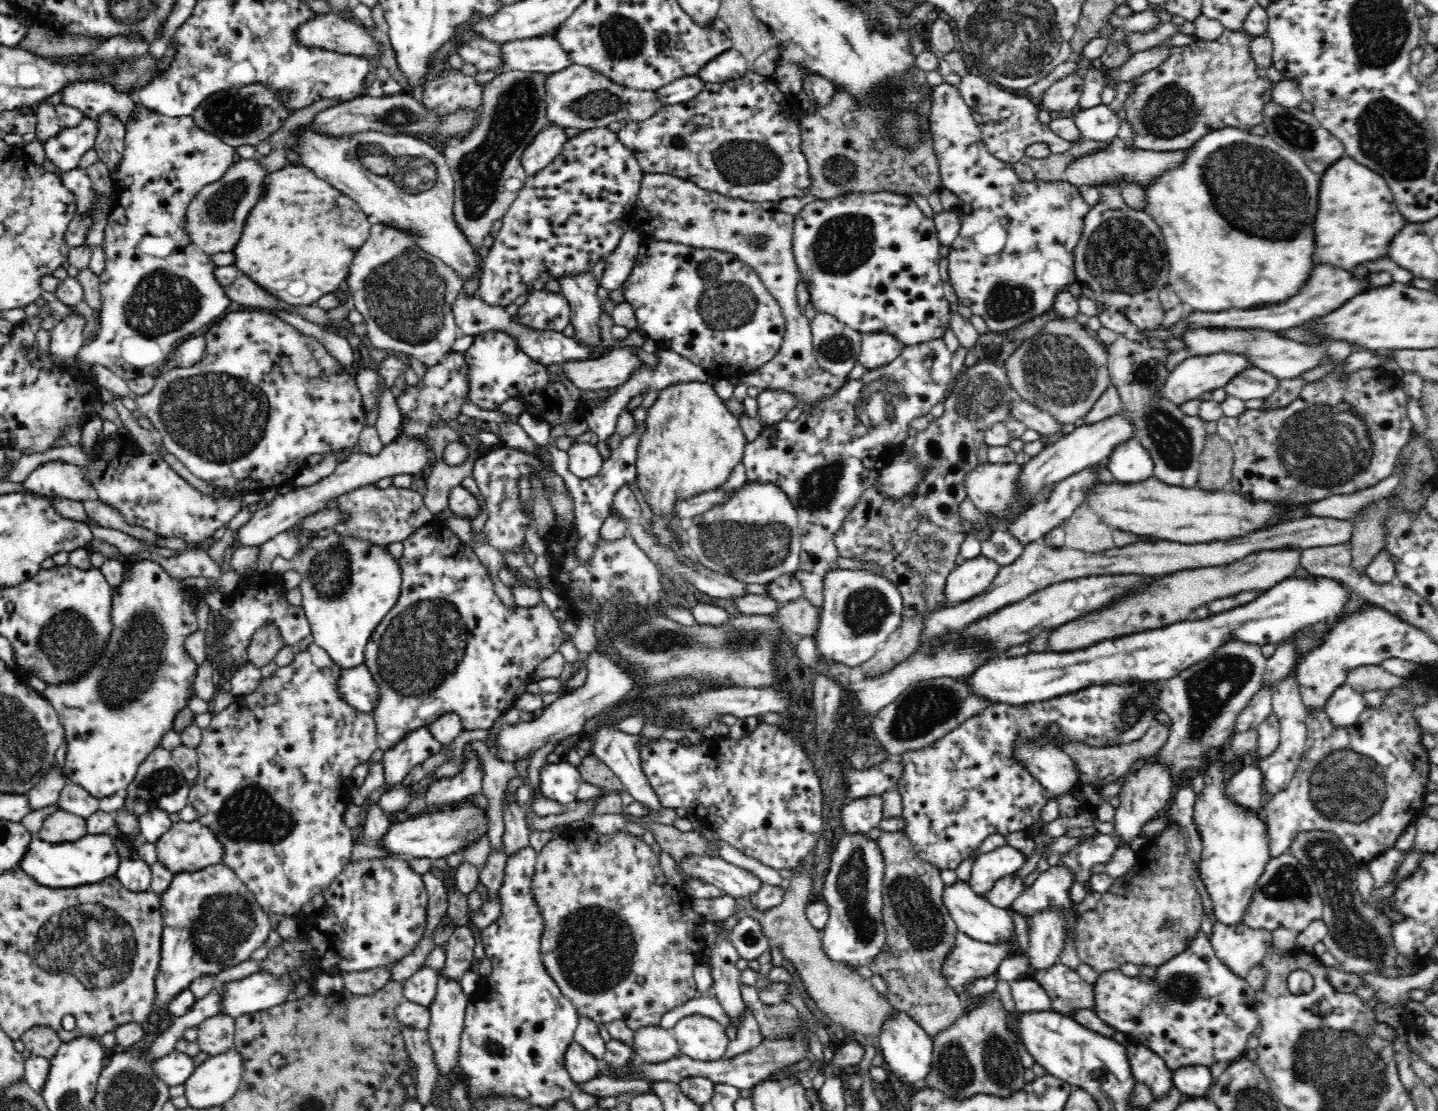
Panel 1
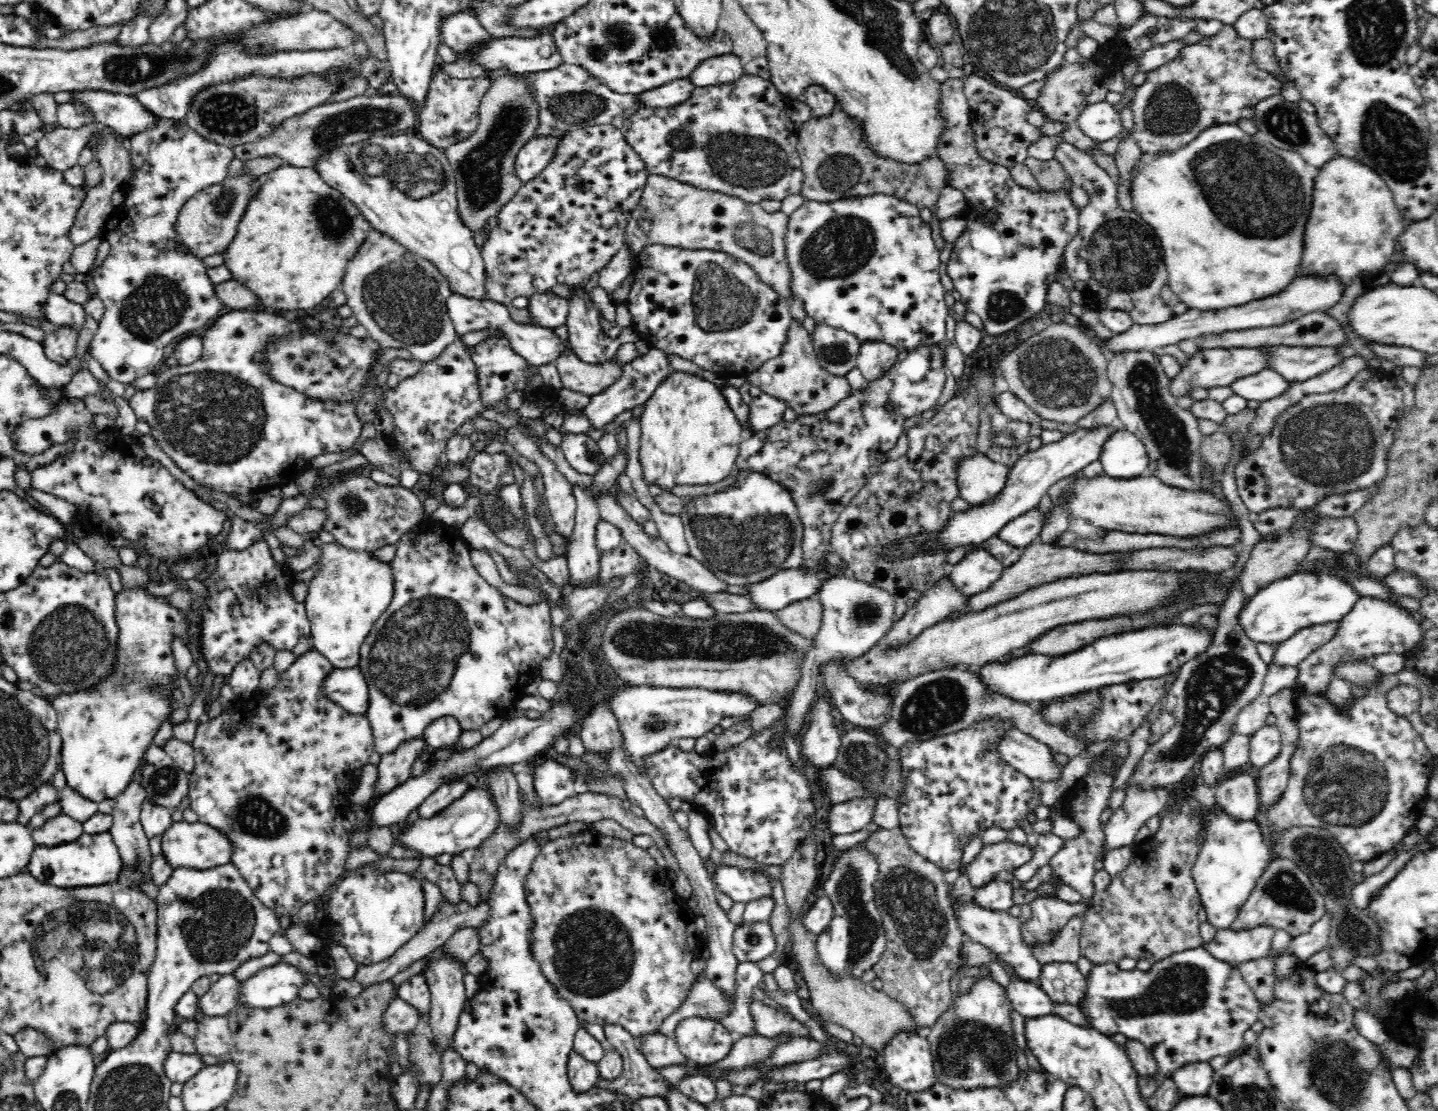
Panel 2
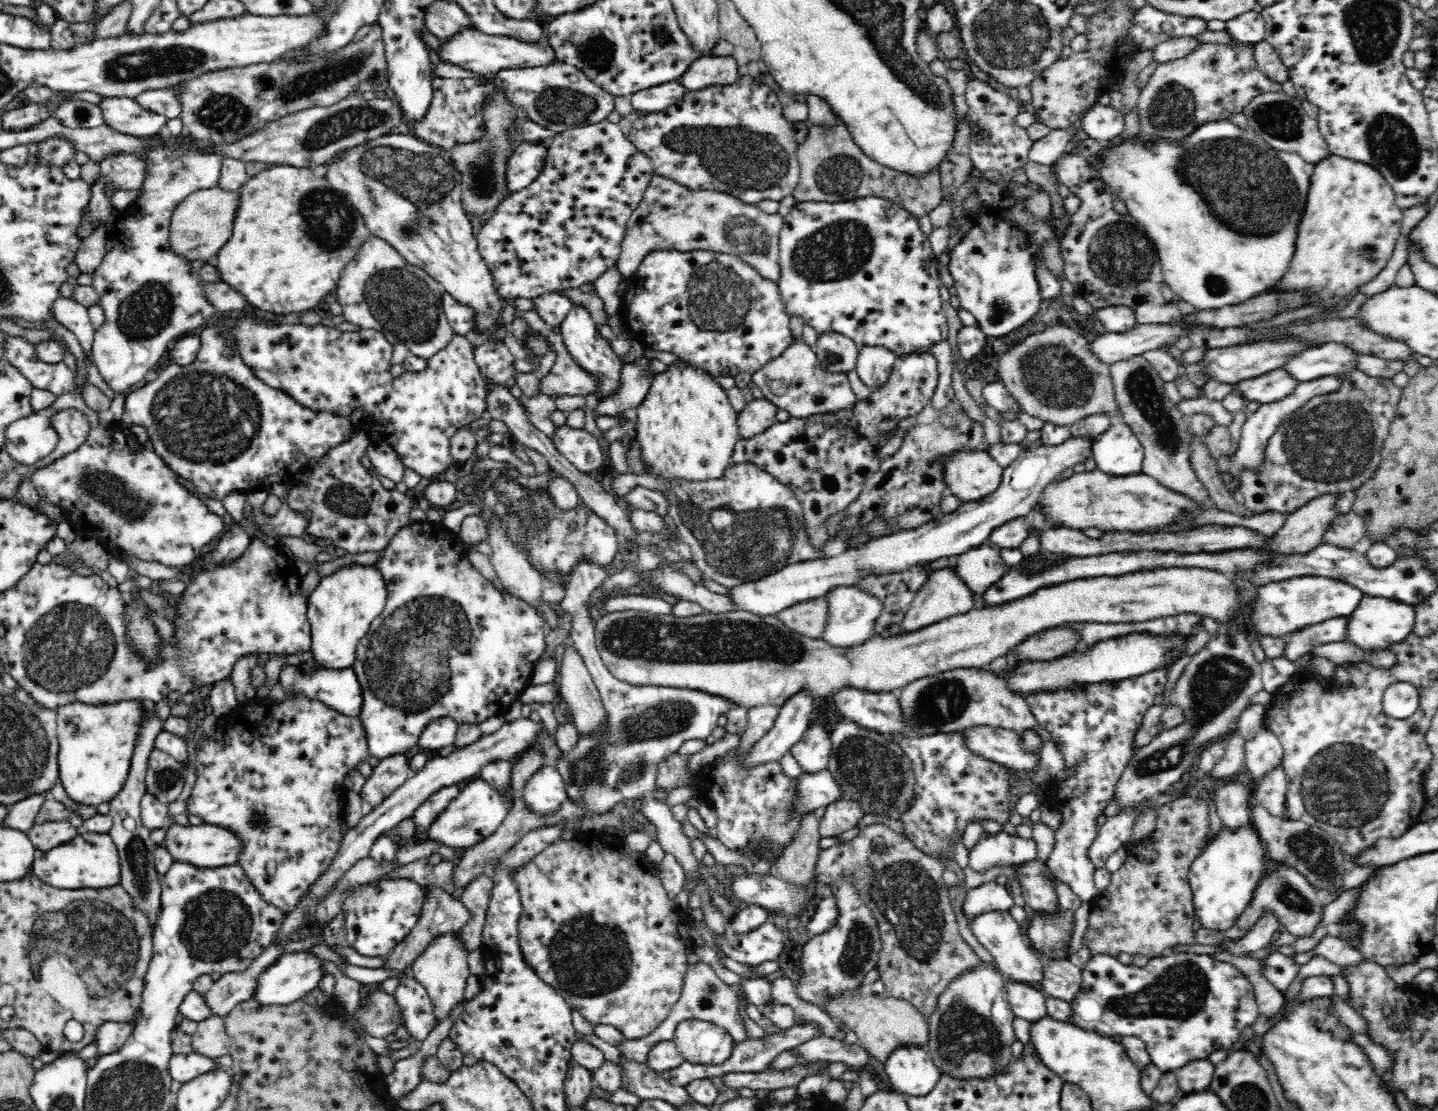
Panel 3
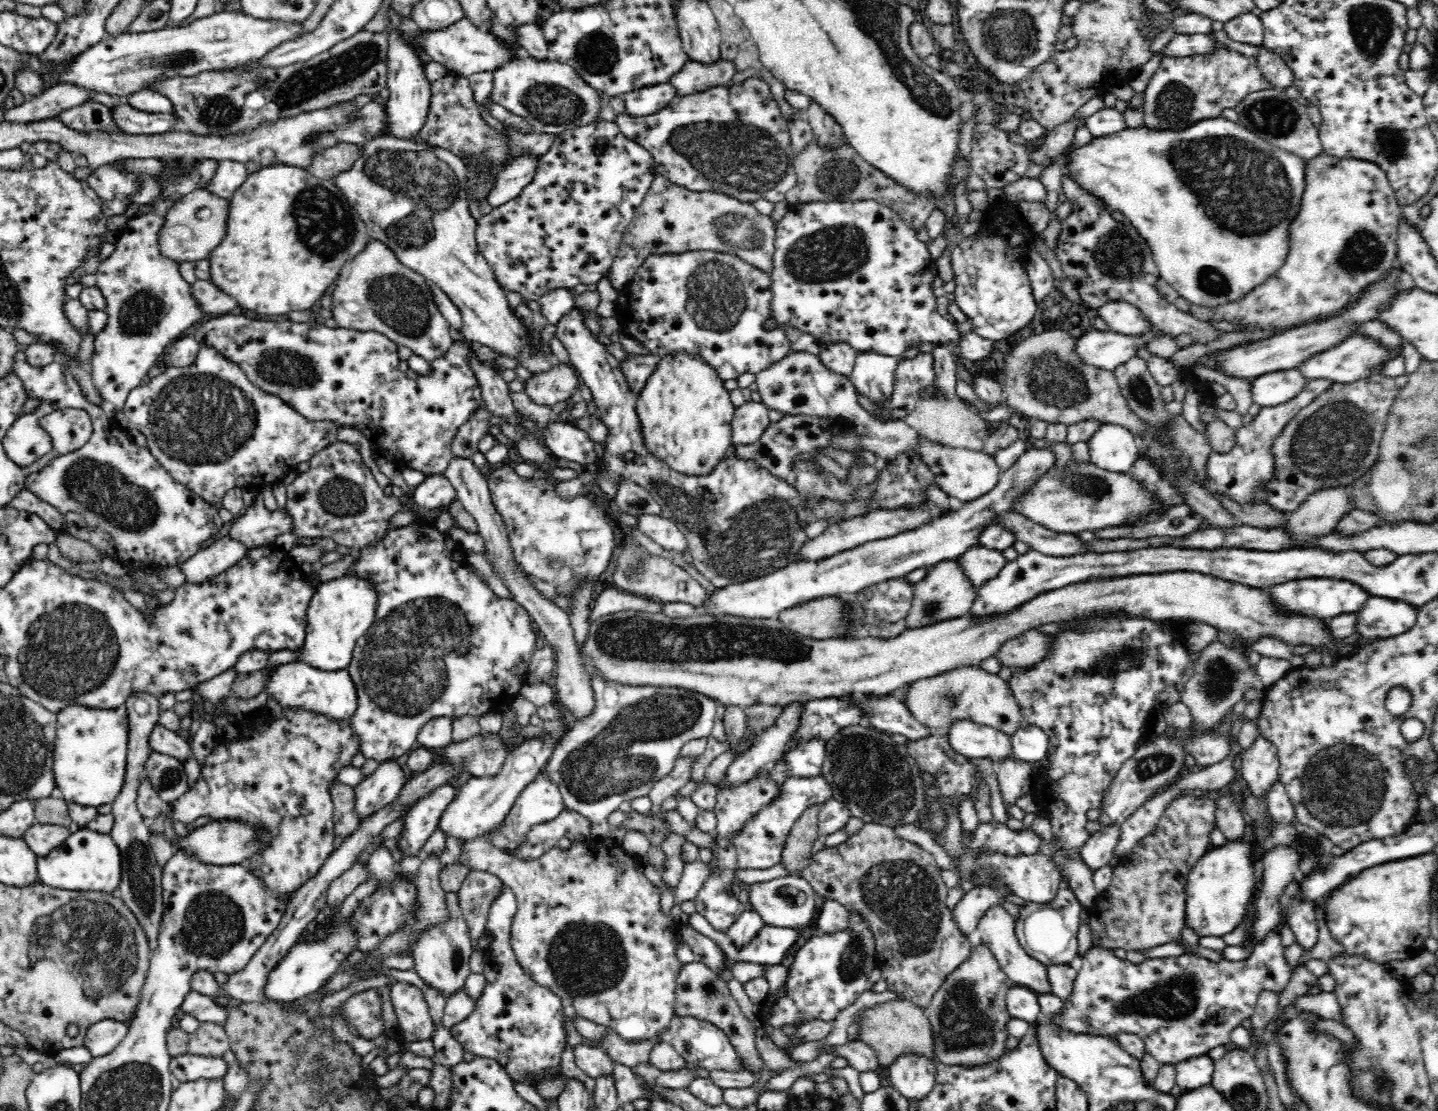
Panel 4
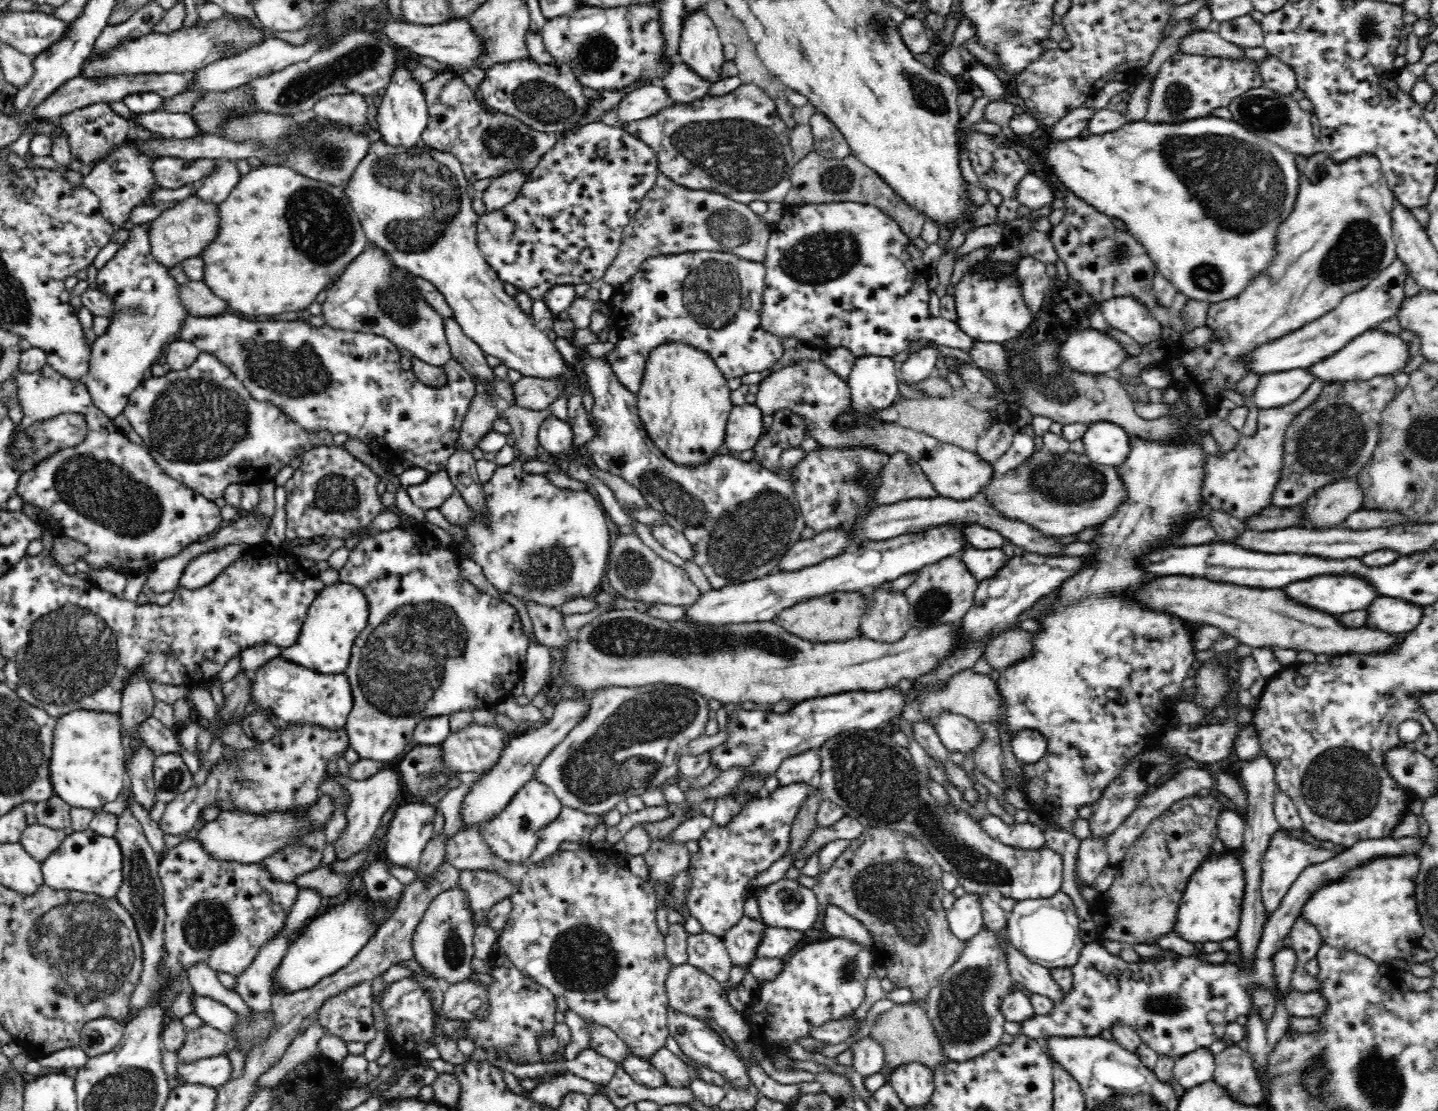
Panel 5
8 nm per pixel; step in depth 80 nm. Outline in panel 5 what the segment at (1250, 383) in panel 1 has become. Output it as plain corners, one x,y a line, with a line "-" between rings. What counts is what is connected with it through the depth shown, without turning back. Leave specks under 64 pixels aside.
1296,368
1262,375
1255,388
1253,401
1259,409
1280,408
1292,404
1317,378
1310,370

